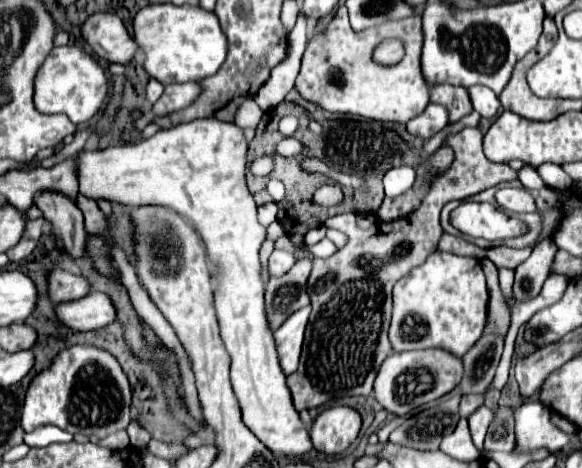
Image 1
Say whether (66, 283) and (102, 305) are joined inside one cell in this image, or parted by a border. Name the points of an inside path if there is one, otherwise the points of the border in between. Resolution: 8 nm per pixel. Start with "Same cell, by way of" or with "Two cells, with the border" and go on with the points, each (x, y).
Two cells, with the border (56, 305), (61, 304), (62, 302), (71, 302), (74, 300), (79, 300), (80, 298), (86, 296), (86, 294), (89, 294), (91, 290)

